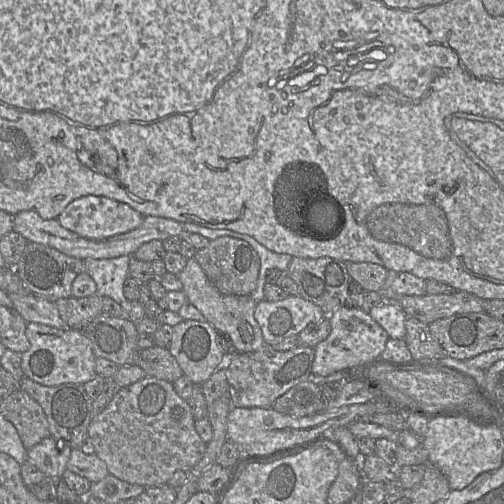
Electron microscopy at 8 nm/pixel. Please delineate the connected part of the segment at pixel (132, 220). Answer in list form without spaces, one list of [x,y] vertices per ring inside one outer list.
[[[87,195],[73,200],[57,217],[66,229],[91,240],[102,240],[129,232],[141,225],[144,216],[127,203],[105,196]]]

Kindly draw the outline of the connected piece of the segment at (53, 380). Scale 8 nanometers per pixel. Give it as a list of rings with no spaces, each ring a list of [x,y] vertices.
[[[29,322],[26,325],[26,336],[30,342],[30,349],[22,354],[22,368],[26,377],[44,386],[58,386],[68,383],[85,384],[97,376],[91,341],[82,331],[70,328],[60,330]]]

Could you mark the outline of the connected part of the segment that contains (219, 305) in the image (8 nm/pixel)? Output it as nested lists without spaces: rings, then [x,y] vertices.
[[[191,258],[184,269],[178,274],[183,284],[183,293],[194,305],[205,320],[219,333],[229,335],[237,353],[251,353],[264,345],[262,331],[255,319],[256,302],[249,296],[223,295],[209,280],[200,264]]]

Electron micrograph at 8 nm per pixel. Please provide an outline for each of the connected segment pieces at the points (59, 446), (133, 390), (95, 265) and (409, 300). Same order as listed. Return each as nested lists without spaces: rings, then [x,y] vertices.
[[[50,436],[28,450],[28,462],[41,470],[49,480],[62,479],[71,451],[67,441]]]
[[[147,375],[121,388],[106,408],[92,417],[87,437],[92,442],[94,454],[106,464],[109,474],[145,488],[167,484],[176,471],[193,468],[206,450],[206,443],[195,429],[195,420],[188,402],[175,392],[172,383]]]
[[[124,255],[109,259],[87,258],[83,260],[84,271],[96,283],[96,294],[100,297],[112,298],[125,310],[130,309],[130,301],[125,297],[123,286],[129,275],[129,262],[131,255]]]
[[[465,291],[403,296],[397,301],[406,317],[416,318],[426,325],[456,314],[485,312],[485,302],[485,299]]]

